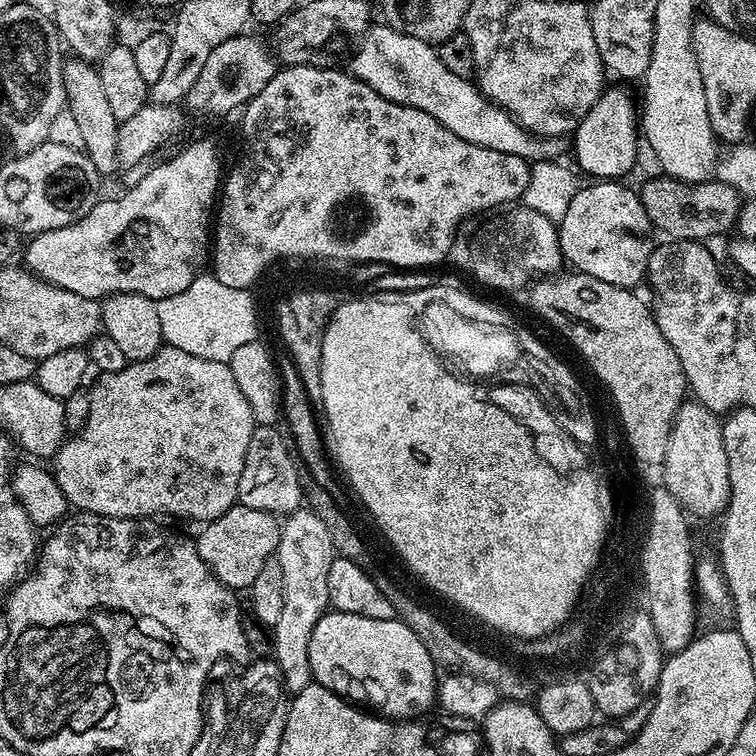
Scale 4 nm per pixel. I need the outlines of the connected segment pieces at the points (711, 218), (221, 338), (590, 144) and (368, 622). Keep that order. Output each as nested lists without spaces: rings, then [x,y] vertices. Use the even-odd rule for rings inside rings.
[[[665,174],[639,185],[640,201],[657,233],[665,232],[669,241],[694,240],[708,242],[711,236],[720,236],[737,227],[742,201],[734,186],[726,186],[711,178],[699,184],[684,183]]]
[[[201,274],[186,286],[186,290],[179,294],[170,294],[170,298],[156,301],[158,319],[162,325],[164,344],[169,348],[186,350],[186,354],[194,354],[198,358],[210,358],[214,362],[231,361],[234,350],[238,346],[246,346],[257,339],[256,336],[256,304],[252,301],[251,291],[226,286],[218,282],[218,278],[211,274]]]
[[[609,87],[601,92],[598,102],[590,106],[586,118],[576,128],[576,164],[575,167],[588,175],[588,178],[616,180],[636,164],[636,136],[638,140],[638,104],[632,101],[628,92],[620,88]]]
[[[329,610],[314,626],[314,634],[310,634],[310,670],[315,683],[321,684],[332,692],[340,692],[340,668],[348,676],[356,680],[365,680],[372,687],[372,700],[385,717],[399,717],[403,710],[405,717],[412,718],[415,712],[424,712],[437,703],[436,685],[438,683],[438,665],[426,650],[426,646],[399,618],[379,620],[366,618],[362,614],[346,614]]]

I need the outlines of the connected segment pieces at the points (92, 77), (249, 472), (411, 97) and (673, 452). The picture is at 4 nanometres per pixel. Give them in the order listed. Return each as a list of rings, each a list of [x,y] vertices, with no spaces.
[[[79,58],[65,59],[62,70],[62,86],[66,90],[66,108],[74,114],[80,133],[85,143],[90,162],[94,162],[101,177],[108,178],[112,171],[117,171],[116,151],[118,150],[118,130],[120,121],[114,118],[105,92],[102,91],[102,78],[95,63]]]
[[[258,426],[250,438],[250,450],[246,450],[246,462],[242,466],[242,478],[238,482],[237,501],[254,510],[266,510],[277,518],[297,512],[305,503],[303,487],[298,484],[293,461],[296,458],[283,431],[276,426]]]
[[[383,22],[369,26],[357,44],[360,45],[352,56],[350,71],[353,76],[366,82],[370,90],[382,94],[382,98],[422,110],[422,114],[430,114],[430,118],[446,126],[450,134],[458,134],[458,138],[474,142],[474,146],[514,154],[529,162],[555,161],[560,156],[558,154],[565,143],[563,139],[545,138],[527,132],[509,112],[484,97],[471,79],[446,70],[433,45],[410,38],[410,34],[402,34]]]
[[[695,398],[685,399],[666,446],[663,487],[675,498],[685,513],[719,517],[728,506],[731,494],[730,470],[727,469],[726,447],[723,446],[722,420],[717,413]]]

